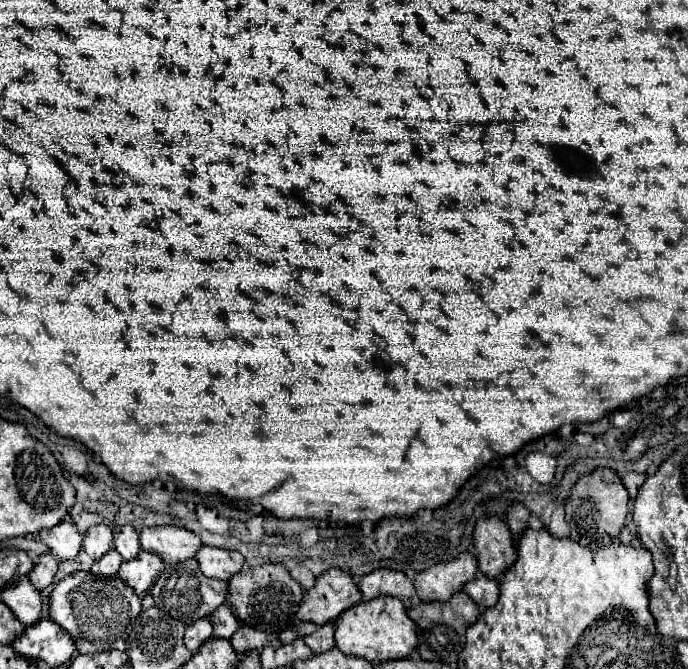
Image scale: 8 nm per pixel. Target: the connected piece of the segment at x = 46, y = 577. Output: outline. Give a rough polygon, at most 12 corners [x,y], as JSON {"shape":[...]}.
{"shape":[[50,552],[36,558],[28,580],[38,590],[52,584],[58,558]]}

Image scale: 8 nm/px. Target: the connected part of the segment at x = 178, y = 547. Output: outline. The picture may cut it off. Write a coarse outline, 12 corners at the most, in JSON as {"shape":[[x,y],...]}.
{"shape":[[178,526],[140,530],[140,546],[166,564],[194,558],[200,538]]}

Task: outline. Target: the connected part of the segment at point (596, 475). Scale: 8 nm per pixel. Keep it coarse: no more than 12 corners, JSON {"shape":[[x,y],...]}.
{"shape":[[612,468],[582,474],[566,500],[570,536],[616,540],[628,492]]}

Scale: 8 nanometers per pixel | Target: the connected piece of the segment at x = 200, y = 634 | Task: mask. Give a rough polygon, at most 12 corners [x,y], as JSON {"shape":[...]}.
{"shape":[[208,618],[186,626],[184,644],[196,652],[212,636]]}

